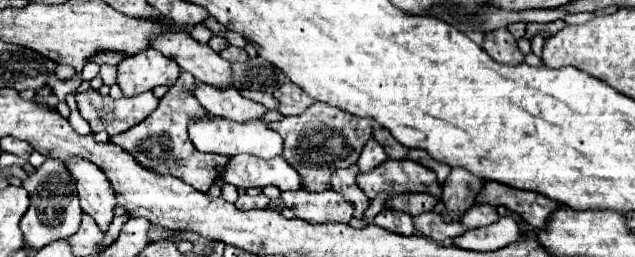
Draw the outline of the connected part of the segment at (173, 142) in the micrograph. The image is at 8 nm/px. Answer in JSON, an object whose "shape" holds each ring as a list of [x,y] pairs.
{"shape":[[[183,71],[179,75],[177,83],[173,87],[169,87],[165,97],[159,101],[159,107],[147,119],[143,119],[137,127],[133,127],[133,129],[129,129],[125,133],[119,133],[119,135],[111,137],[111,141],[115,145],[123,147],[125,151],[129,151],[143,167],[153,169],[153,171],[157,171],[161,175],[173,175],[173,177],[189,183],[197,191],[205,193],[205,191],[209,191],[213,181],[221,177],[221,171],[227,165],[229,157],[217,155],[217,153],[201,153],[201,151],[197,151],[193,147],[189,135],[187,135],[189,121],[193,121],[193,119],[209,119],[209,113],[193,97],[195,87],[197,87],[195,77]]]}

